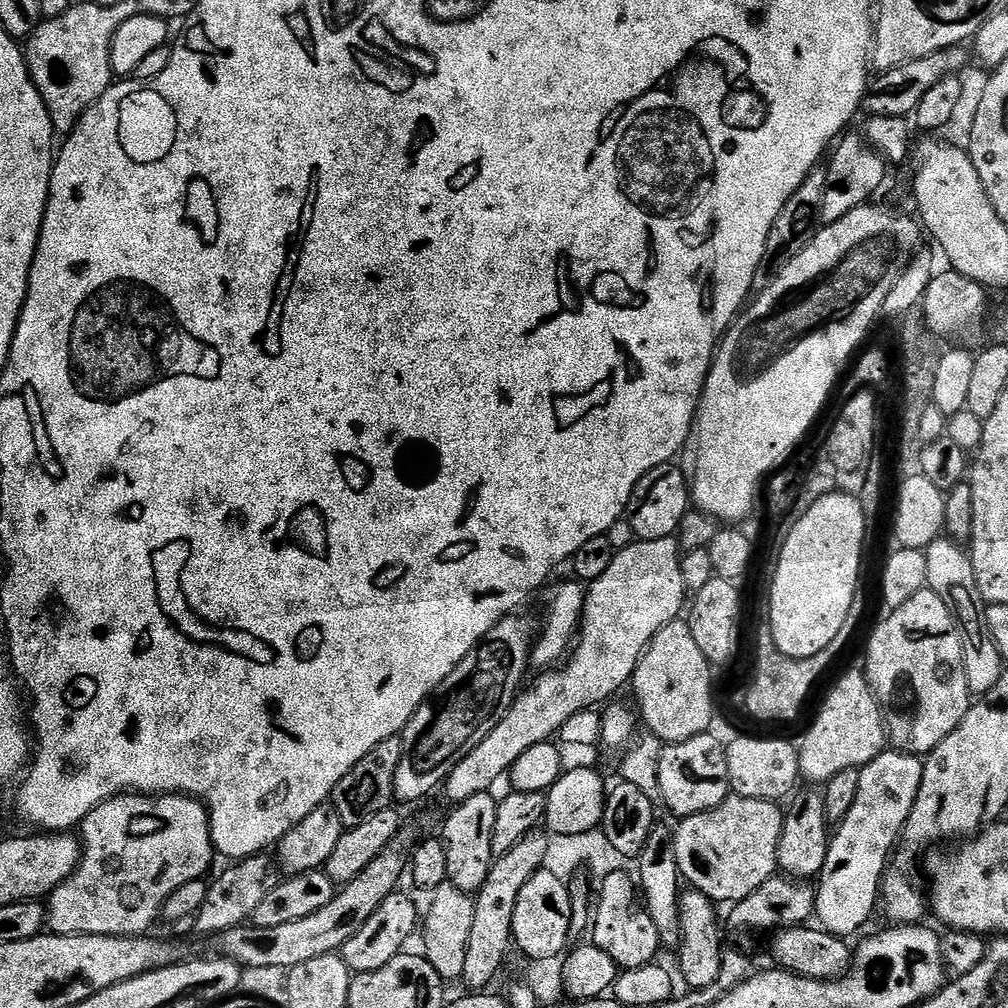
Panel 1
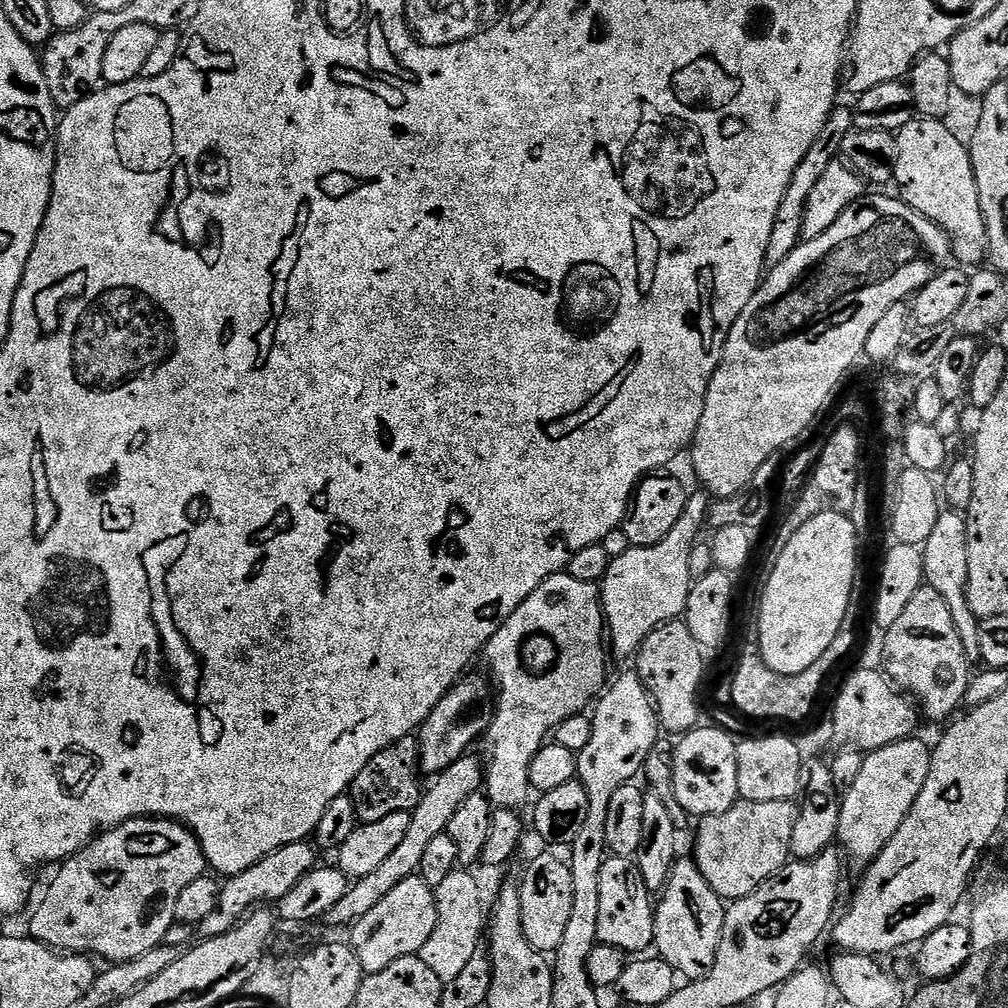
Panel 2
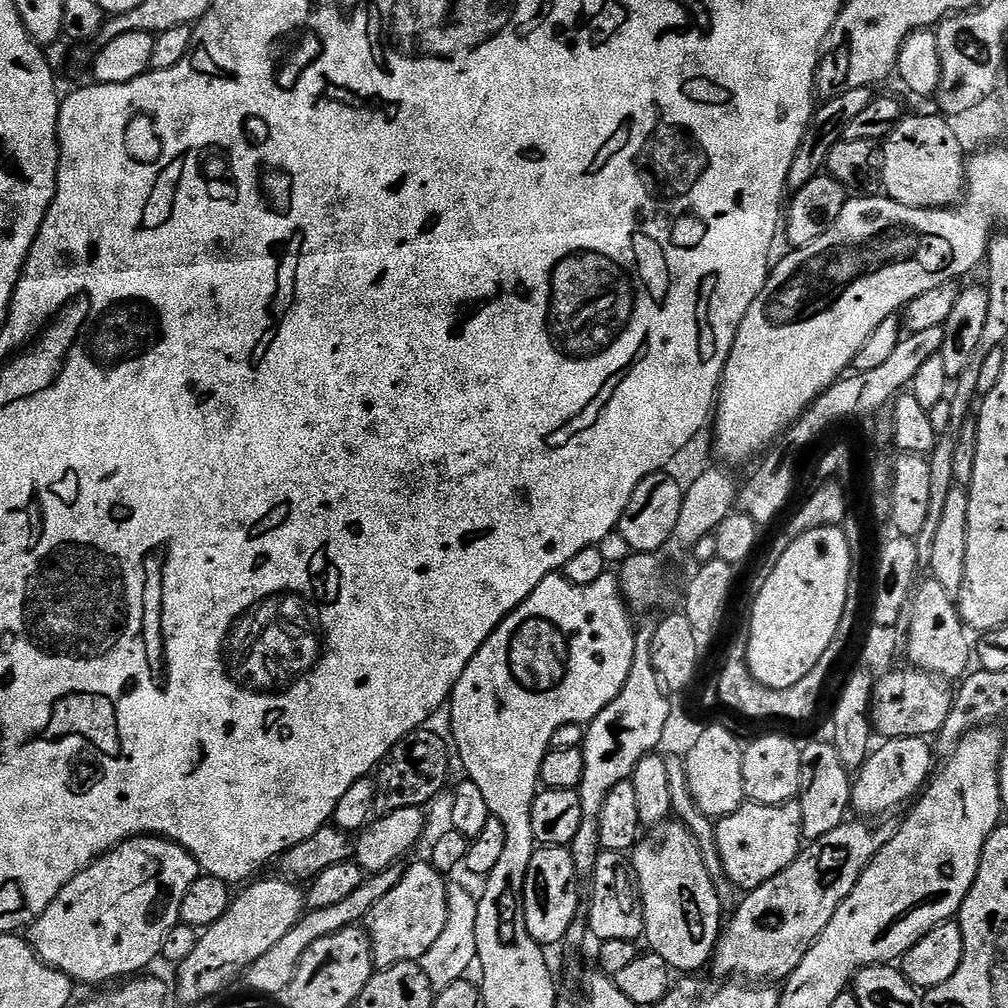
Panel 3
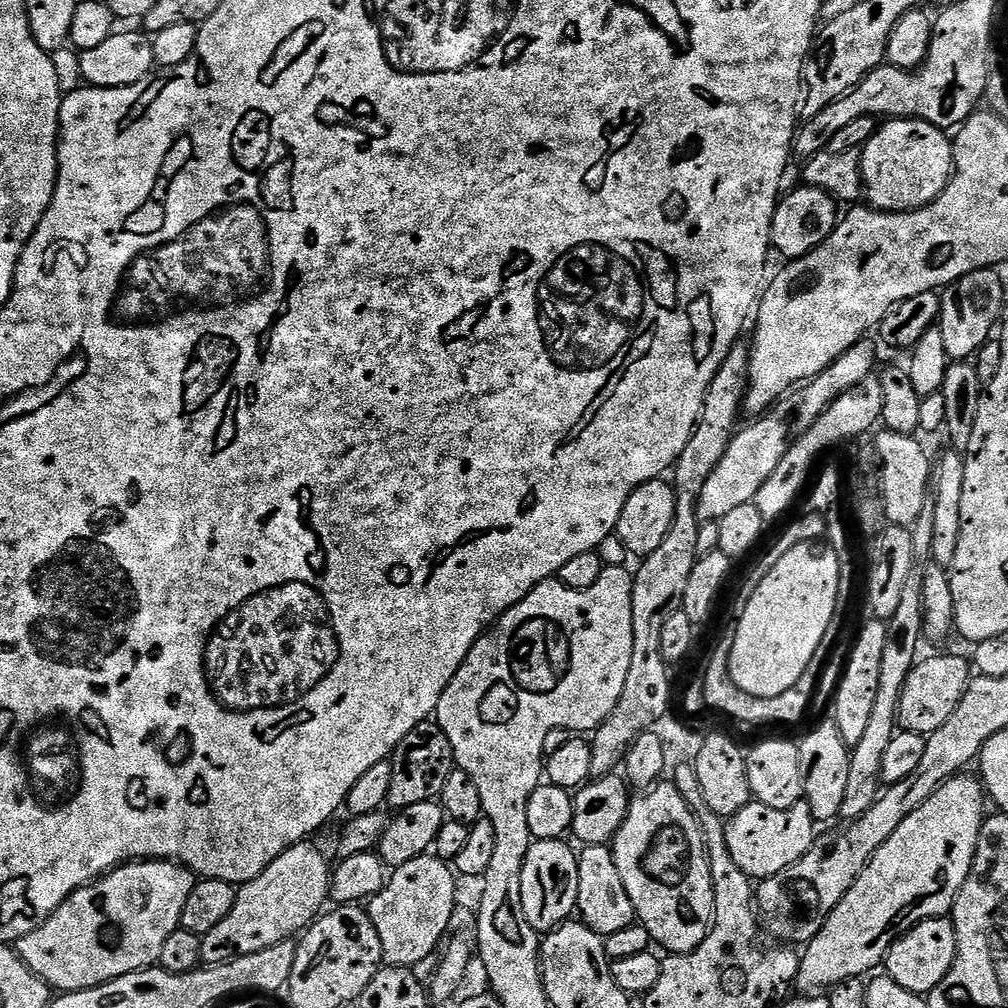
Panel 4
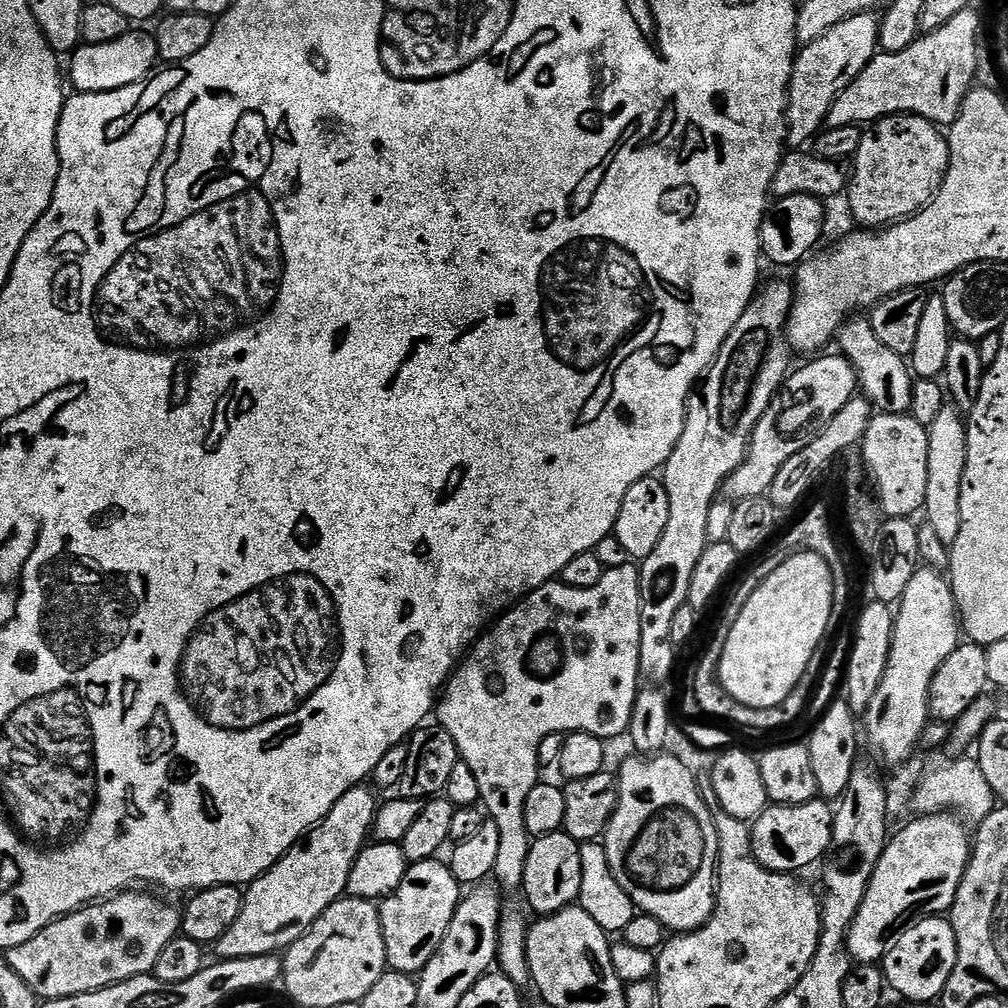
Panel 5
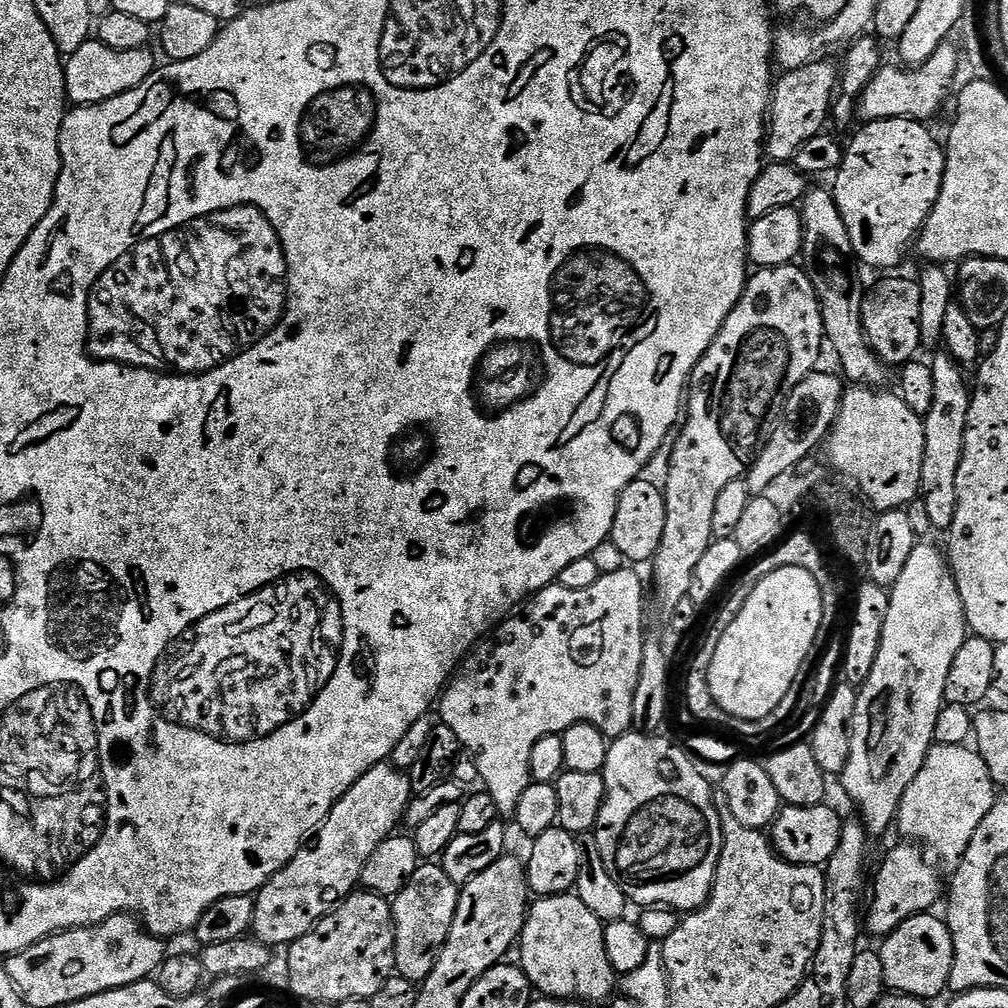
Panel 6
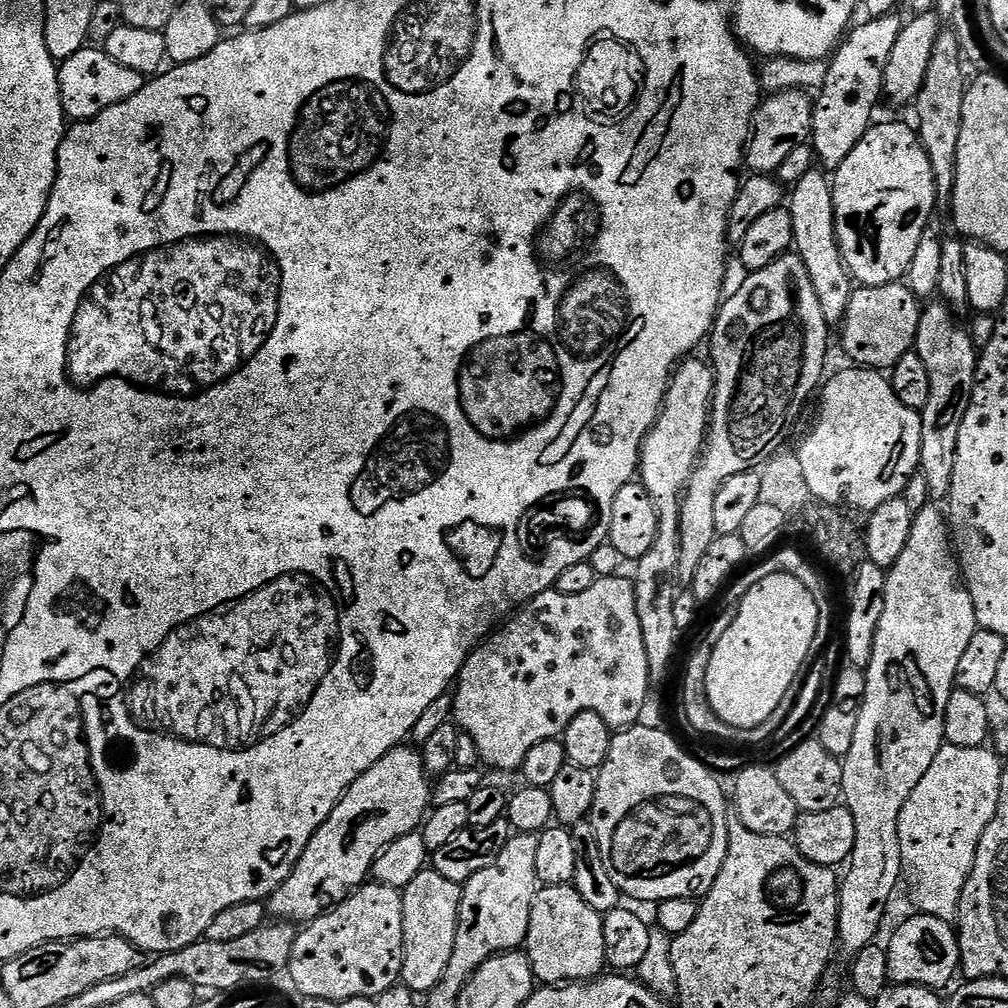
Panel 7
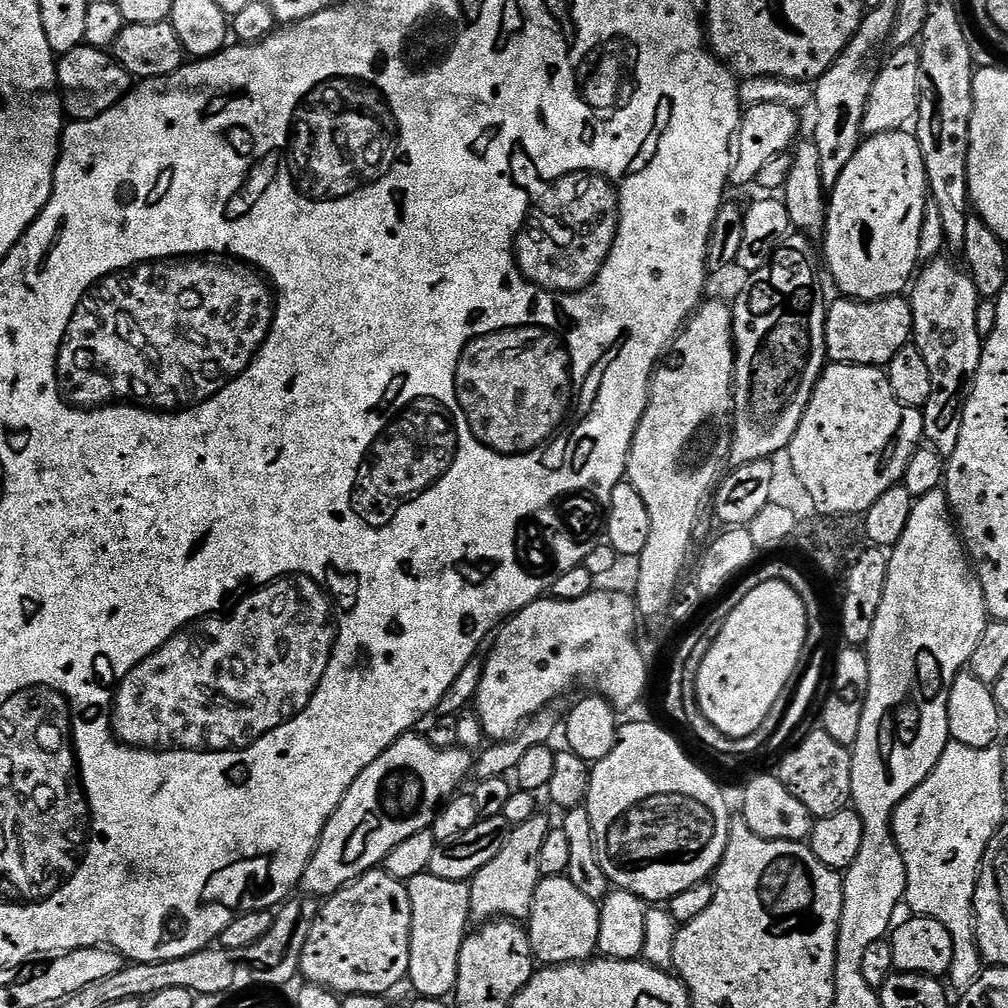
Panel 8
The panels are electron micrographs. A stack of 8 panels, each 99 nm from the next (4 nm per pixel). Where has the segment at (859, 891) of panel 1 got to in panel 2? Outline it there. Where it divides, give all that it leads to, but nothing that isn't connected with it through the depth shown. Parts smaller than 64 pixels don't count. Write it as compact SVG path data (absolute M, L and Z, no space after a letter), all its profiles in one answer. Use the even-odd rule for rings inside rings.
M917 738L899 740L890 746L882 746L876 752L869 752L862 762L862 770L858 779L848 785L840 801L840 817L838 818L838 830L836 840L846 857L847 863L859 870L867 869L878 858L878 854L898 834L898 826L906 822L906 814L914 806L918 794L922 794L922 786L926 786L926 774L930 774L930 762L932 761L932 748L924 745Z

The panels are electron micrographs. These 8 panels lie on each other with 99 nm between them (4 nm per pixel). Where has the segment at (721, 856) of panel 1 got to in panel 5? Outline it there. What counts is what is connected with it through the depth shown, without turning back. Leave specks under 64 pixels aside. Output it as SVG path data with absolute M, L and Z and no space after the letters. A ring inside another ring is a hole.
M820 798L805 804L772 804L765 808L750 824L754 858L768 872L785 874L800 874L811 864L819 865L832 847L833 811L833 805Z

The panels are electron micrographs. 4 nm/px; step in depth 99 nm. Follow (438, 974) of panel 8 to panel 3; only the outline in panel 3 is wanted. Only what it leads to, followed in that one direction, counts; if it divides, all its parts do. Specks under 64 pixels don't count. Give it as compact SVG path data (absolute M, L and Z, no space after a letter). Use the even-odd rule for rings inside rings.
M431 863L407 865L398 886L370 910L366 931L372 943L372 963L377 969L398 966L407 960L418 962L434 945L446 925L449 885L444 880Z

